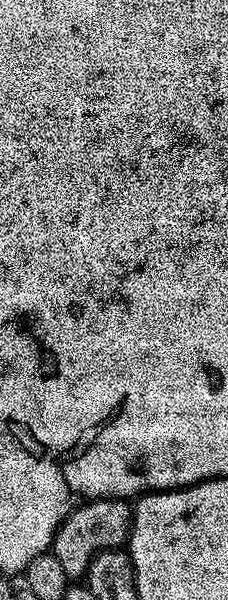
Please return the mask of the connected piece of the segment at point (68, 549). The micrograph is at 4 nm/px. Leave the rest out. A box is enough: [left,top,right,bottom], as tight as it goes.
[51,498,132,580]

